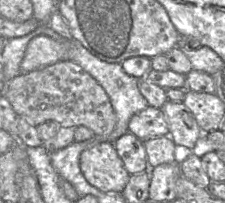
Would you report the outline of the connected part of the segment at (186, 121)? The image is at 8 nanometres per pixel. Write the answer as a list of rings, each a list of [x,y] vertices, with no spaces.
[[[167,100],[160,108],[163,112],[169,137],[177,146],[194,149],[198,138],[204,134],[191,111],[182,102]]]

